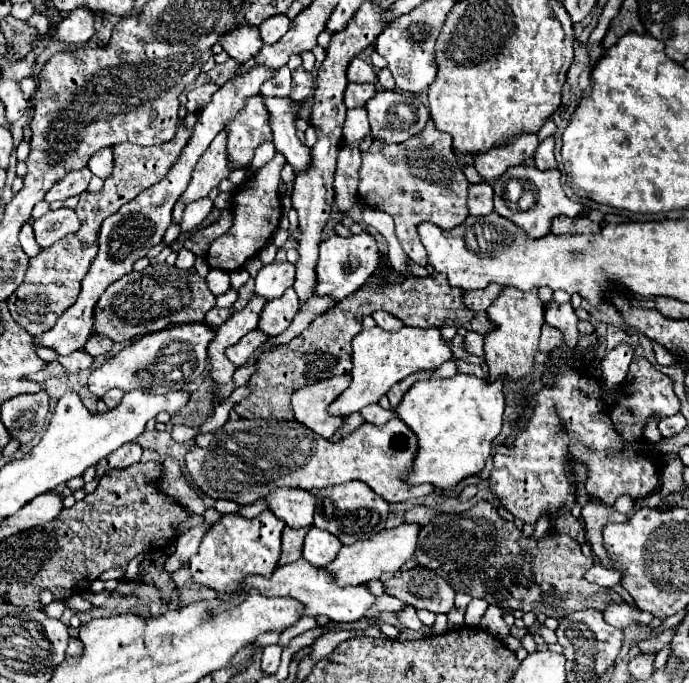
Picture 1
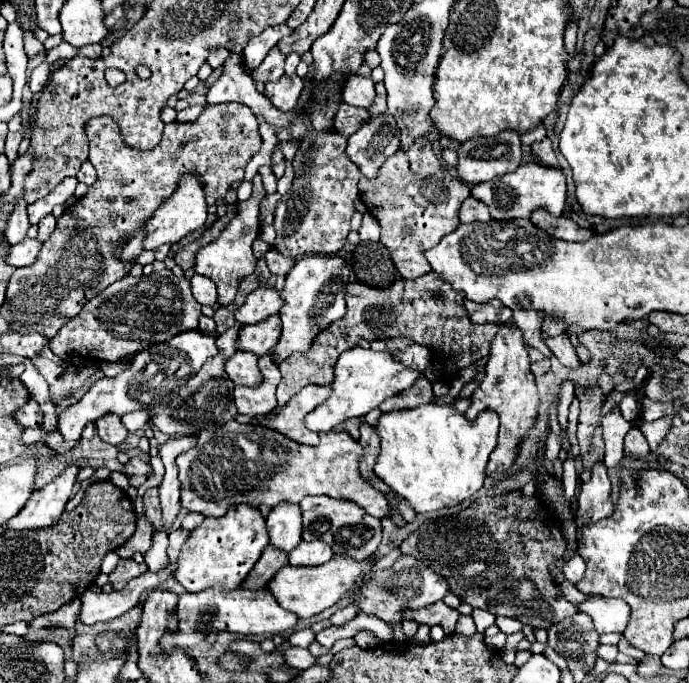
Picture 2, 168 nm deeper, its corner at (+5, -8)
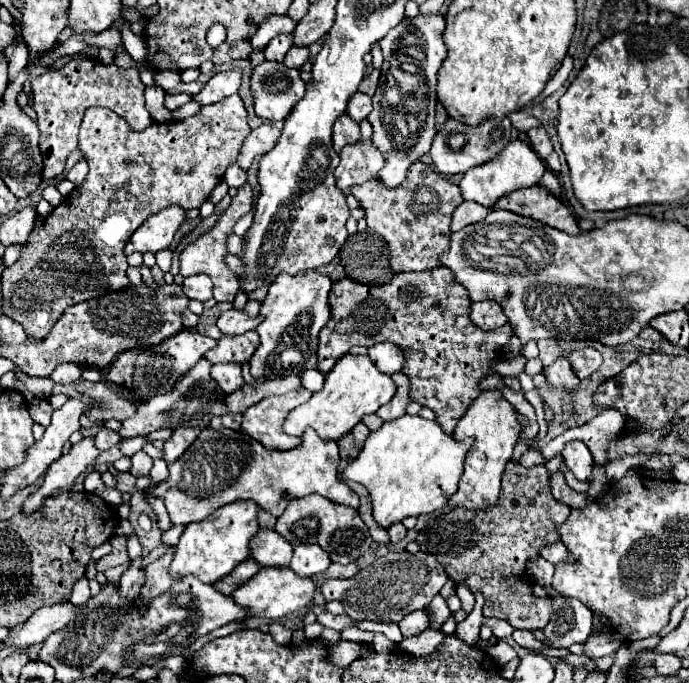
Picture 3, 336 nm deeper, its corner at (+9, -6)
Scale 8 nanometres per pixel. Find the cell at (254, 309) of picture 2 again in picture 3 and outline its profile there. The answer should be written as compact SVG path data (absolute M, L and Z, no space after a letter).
M227 310L219 316L217 320L217 326L223 334L231 334L231 336L237 336L237 334L245 334L247 330L255 330L257 326L261 324L261 314L259 316L249 316L245 310Z

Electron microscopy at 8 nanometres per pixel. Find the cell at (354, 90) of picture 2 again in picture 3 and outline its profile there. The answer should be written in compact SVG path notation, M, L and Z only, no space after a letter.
M355 92L347 104L347 114L353 120L361 122L363 118L369 116L369 112L371 112L371 96L367 96L363 92Z

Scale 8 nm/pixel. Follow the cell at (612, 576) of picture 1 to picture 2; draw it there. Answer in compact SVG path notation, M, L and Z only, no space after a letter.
M575 552L575 554L563 564L563 576L565 576L571 584L577 584L577 582L583 578L583 572L585 572L585 562L583 562L583 558Z

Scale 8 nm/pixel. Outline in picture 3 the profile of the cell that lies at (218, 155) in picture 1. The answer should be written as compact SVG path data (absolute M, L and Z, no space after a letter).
M173 204L165 210L157 212L155 216L149 216L131 236L131 240L125 244L125 254L131 252L159 252L169 248L173 242L175 232L179 226L187 220L187 210Z

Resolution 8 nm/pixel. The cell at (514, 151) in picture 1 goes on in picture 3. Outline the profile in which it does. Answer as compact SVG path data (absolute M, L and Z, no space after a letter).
M509 118L505 120L485 120L479 126L465 126L455 120L447 120L445 128L437 132L433 146L431 146L431 158L437 170L445 176L455 176L455 174L465 174L467 170L491 162L495 156L499 156L505 146L511 142L511 122Z

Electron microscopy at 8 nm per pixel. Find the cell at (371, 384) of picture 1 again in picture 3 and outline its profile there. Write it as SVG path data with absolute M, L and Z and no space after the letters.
M345 354L335 362L333 370L325 376L323 390L315 392L309 402L289 412L283 430L293 436L303 436L305 428L311 426L323 440L339 440L339 436L343 436L357 422L361 422L365 414L373 414L377 412L379 406L387 404L395 396L397 392L395 388L397 386L391 380L391 376L379 372L369 356Z

